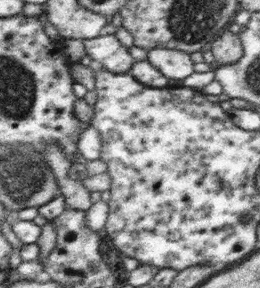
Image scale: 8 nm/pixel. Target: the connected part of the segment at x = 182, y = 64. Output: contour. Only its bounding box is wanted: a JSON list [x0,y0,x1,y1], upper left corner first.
[146,48,194,81]

